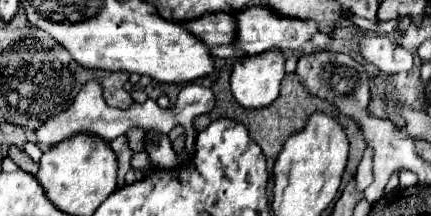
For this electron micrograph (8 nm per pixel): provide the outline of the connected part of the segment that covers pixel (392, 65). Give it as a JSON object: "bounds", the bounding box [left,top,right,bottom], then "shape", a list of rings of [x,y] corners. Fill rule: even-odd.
{"bounds":[360,32,414,74],"shape":[[[364,32],[360,36],[360,52],[378,70],[388,74],[408,72],[414,64],[414,56],[408,50],[404,50],[398,42],[370,32]]]}

